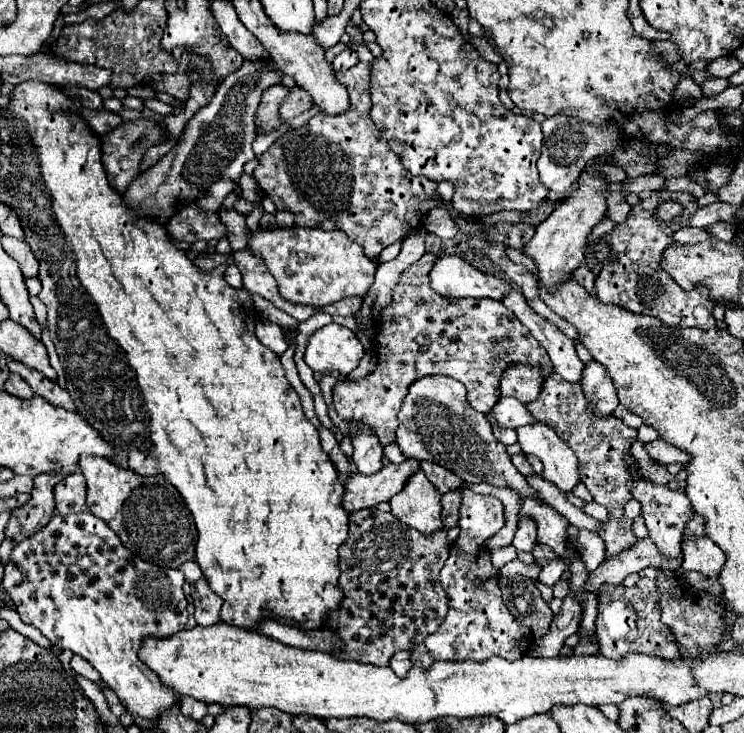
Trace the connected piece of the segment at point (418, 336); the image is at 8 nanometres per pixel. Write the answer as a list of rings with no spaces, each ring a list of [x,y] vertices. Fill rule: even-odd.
[[[424,252],[420,260],[412,264],[400,276],[398,286],[392,292],[392,302],[380,310],[380,320],[376,322],[376,338],[374,338],[374,350],[378,356],[378,366],[372,374],[368,374],[362,380],[354,382],[336,382],[332,388],[332,402],[342,420],[348,422],[348,436],[352,436],[352,422],[362,424],[364,428],[370,428],[382,446],[388,446],[396,442],[396,428],[398,428],[398,410],[402,406],[402,400],[408,394],[408,386],[424,376],[450,376],[458,382],[462,382],[468,390],[466,400],[468,404],[482,414],[488,414],[490,408],[498,402],[498,384],[502,378],[502,372],[512,364],[526,364],[532,368],[540,368],[542,376],[548,378],[554,370],[550,364],[550,358],[546,352],[542,352],[542,346],[530,332],[514,320],[514,312],[510,312],[502,302],[491,298],[459,298],[446,300],[438,296],[430,288],[430,270],[436,264],[436,256],[432,252]]]

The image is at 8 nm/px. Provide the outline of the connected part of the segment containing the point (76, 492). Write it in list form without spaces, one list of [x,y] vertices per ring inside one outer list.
[[[82,472],[66,476],[56,488],[56,510],[60,514],[78,514],[86,510],[86,480]]]

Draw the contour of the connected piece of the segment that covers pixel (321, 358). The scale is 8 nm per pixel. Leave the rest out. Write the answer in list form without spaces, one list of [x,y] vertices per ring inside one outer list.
[[[328,324],[316,330],[304,354],[304,362],[322,374],[340,374],[348,376],[364,356],[364,348],[358,342],[356,334],[340,324]]]

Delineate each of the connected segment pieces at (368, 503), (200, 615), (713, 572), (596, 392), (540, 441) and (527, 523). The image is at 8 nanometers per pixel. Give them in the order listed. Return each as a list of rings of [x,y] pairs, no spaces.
[[[408,458],[402,464],[388,464],[382,472],[362,476],[352,474],[346,478],[346,492],[344,492],[344,506],[348,512],[356,512],[362,508],[372,508],[378,502],[388,502],[394,494],[398,494],[408,478],[420,470],[420,462]]]
[[[198,580],[192,586],[192,600],[196,606],[196,622],[200,626],[212,626],[220,622],[220,606],[222,606],[222,598],[214,596],[214,592],[210,592],[210,588],[206,588],[206,580]]]
[[[708,536],[686,540],[682,546],[682,554],[682,570],[700,572],[710,580],[716,580],[720,576],[720,570],[726,562],[726,554]]]
[[[596,360],[586,364],[580,384],[582,384],[590,412],[594,412],[596,416],[614,414],[614,410],[618,406],[618,396],[616,396],[614,384],[612,384],[606,368],[602,368],[602,364],[598,364]]]
[[[536,422],[530,428],[518,428],[516,432],[524,454],[534,454],[542,460],[542,478],[552,482],[564,494],[572,492],[572,488],[580,482],[578,460],[558,434],[542,422]]]
[[[522,516],[520,518],[520,524],[518,524],[518,530],[516,530],[516,536],[514,536],[514,542],[512,546],[516,550],[524,550],[524,552],[530,552],[532,546],[536,542],[536,524],[532,518],[528,516]]]

